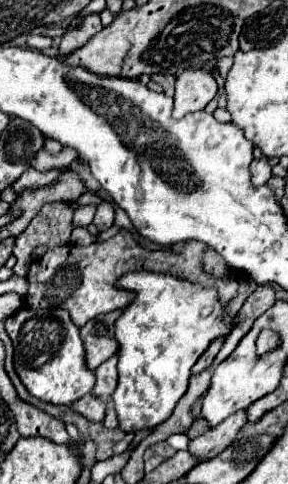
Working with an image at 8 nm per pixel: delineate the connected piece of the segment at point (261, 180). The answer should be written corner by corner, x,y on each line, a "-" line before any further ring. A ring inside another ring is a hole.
254,159
252,165
250,165
250,181
252,181
252,185
260,187
260,185
264,185
270,177
272,177
272,173
270,173
270,165
266,163
266,159
260,159
260,161

